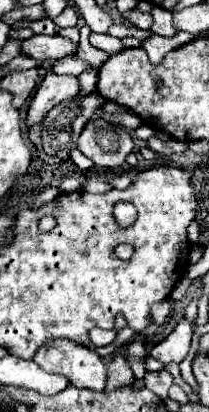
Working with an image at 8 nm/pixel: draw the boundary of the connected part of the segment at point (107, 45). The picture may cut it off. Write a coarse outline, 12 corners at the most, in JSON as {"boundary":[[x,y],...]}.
{"boundary":[[91,32],[94,47],[114,55],[124,48],[121,39]]}

